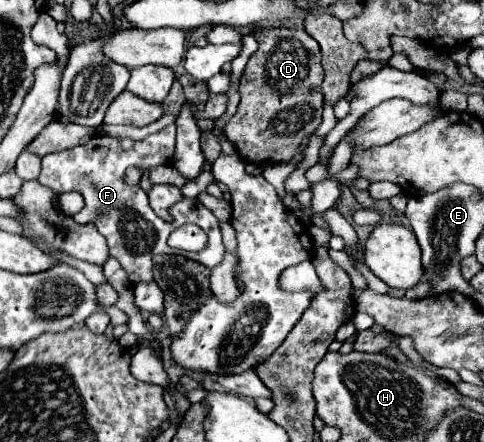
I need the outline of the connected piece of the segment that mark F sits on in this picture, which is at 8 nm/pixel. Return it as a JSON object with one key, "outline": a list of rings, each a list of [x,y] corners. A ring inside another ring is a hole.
{"outline":[[[175,124],[163,128],[157,134],[147,136],[145,140],[113,138],[113,136],[95,134],[87,144],[73,146],[69,150],[59,152],[59,154],[43,156],[39,182],[43,186],[49,186],[51,190],[55,190],[57,194],[75,190],[85,198],[83,210],[73,216],[75,222],[95,224],[95,228],[107,238],[109,254],[127,272],[127,278],[129,278],[131,284],[153,282],[153,256],[155,254],[179,254],[179,256],[195,260],[195,262],[207,266],[209,270],[213,270],[223,262],[223,256],[225,256],[219,220],[199,200],[193,200],[193,206],[173,206],[169,210],[171,220],[167,222],[151,210],[149,198],[139,184],[127,184],[125,182],[127,168],[135,166],[143,174],[149,174],[153,166],[171,164],[173,154],[175,154]],[[187,222],[193,222],[207,232],[209,242],[207,242],[205,250],[185,252],[185,250],[171,250],[167,246],[167,236],[177,226],[187,224]]]}

